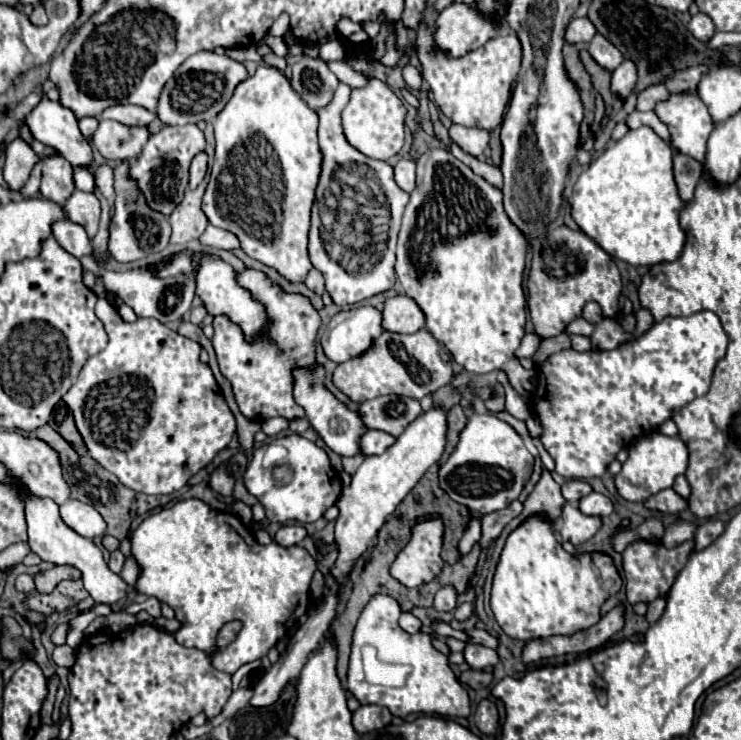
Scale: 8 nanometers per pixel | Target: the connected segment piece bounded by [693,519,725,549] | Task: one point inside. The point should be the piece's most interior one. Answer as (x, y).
(707, 532)

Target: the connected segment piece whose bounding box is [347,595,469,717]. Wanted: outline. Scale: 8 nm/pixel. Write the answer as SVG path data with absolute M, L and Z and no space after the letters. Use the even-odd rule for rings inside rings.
M387 595L371 597L371 601L361 611L361 617L353 631L351 659L349 659L349 673L347 673L351 693L355 695L355 699L361 705L369 705L369 703L383 705L397 717L407 717L409 713L429 713L429 715L441 715L441 717L467 717L469 715L469 695L463 689L463 685L457 681L455 673L451 671L449 659L433 647L429 633L419 631L419 633L411 635L407 631L403 631L397 623L399 615L401 615L399 603ZM375 641L379 641L379 651L383 651L383 647L385 647L385 653L391 653L391 657L395 657L395 661L403 661L405 665L409 665L407 669L411 669L411 673L407 673L409 679L407 679L405 687L403 687L405 679L399 679L401 671L397 669L397 666L386 663L365 663L366 679L369 679L369 681L365 681L363 667L361 667L361 647L367 643L375 645Z

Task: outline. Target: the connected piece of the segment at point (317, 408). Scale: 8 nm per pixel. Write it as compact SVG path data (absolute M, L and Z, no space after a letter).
M315 363L311 367L295 367L293 369L293 397L295 403L305 409L305 417L311 423L311 427L319 433L319 437L327 443L329 449L333 449L341 457L355 457L361 453L361 437L369 431L365 423L361 421L359 411L349 409L345 403L341 403L327 387L325 387L325 369Z

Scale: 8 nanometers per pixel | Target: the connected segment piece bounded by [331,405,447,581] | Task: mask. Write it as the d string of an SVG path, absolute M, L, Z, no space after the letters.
M433 405L423 411L407 429L397 437L395 445L391 445L383 455L365 457L363 465L351 479L351 485L343 487L343 493L337 501L339 517L335 523L335 543L339 545L339 557L331 569L337 581L349 581L347 573L351 573L351 565L363 557L379 529L393 515L397 505L405 499L405 495L417 485L423 473L441 459L447 445L447 411L441 405Z

